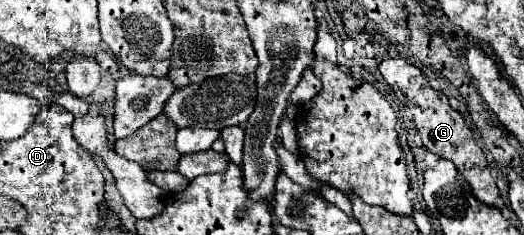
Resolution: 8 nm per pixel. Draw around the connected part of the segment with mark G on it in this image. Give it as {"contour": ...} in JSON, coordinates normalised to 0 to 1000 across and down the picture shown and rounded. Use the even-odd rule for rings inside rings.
{"contour":[[[739,247],[723,272],[723,306],[727,323],[739,340],[739,357],[746,357],[750,391],[758,400],[758,417],[777,451],[784,460],[784,477],[792,485],[792,528],[796,528],[796,562],[800,579],[807,587],[807,621],[834,655],[838,672],[849,672],[849,681],[865,681],[876,740],[895,774],[903,826],[922,860],[922,868],[933,868],[933,877],[945,877],[945,885],[960,885],[960,851],[952,834],[952,809],[945,791],[945,757],[937,749],[933,732],[933,706],[929,706],[929,681],[918,647],[918,630],[910,621],[906,587],[903,587],[903,562],[895,553],[895,536],[887,528],[884,494],[865,468],[857,451],[857,426],[845,391],[834,391],[819,366],[819,349],[811,340],[811,323],[803,315],[803,298],[765,247]]]}

